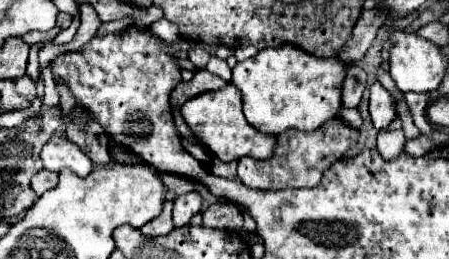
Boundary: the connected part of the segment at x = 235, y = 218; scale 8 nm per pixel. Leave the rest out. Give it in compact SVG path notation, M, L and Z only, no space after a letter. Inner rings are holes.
M216 203L204 211L204 225L208 225L208 227L240 231L242 223L244 223L244 219L242 219L240 209L230 203Z

